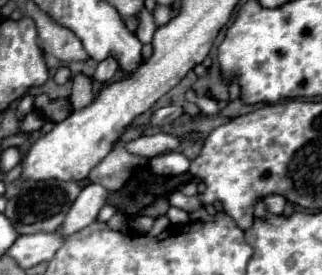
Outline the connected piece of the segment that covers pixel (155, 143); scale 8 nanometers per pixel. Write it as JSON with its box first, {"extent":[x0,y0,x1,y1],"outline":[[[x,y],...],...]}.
{"extent":[128,131,182,157],"outline":[[[158,131],[152,135],[142,135],[134,141],[128,143],[128,151],[134,155],[142,155],[142,157],[156,157],[160,153],[168,153],[178,149],[182,143],[182,137],[174,135],[174,133],[166,133],[166,131]]]}

